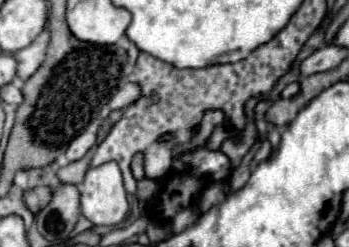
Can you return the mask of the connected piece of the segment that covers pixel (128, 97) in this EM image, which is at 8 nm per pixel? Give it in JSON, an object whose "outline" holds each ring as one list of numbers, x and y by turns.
{"outline":[[123,82,121,88,115,92,113,100,109,100,109,106,111,106,111,110,127,108,129,104,133,104,139,98,141,98,141,86,135,82]]}

